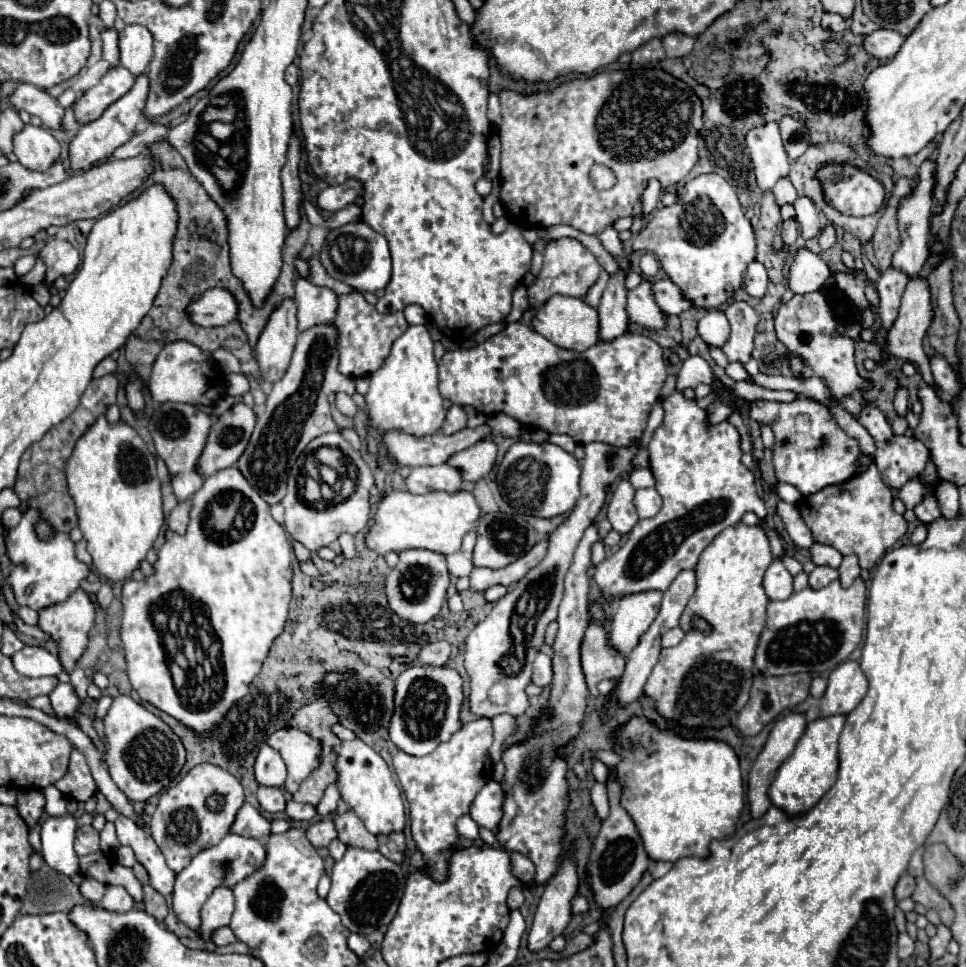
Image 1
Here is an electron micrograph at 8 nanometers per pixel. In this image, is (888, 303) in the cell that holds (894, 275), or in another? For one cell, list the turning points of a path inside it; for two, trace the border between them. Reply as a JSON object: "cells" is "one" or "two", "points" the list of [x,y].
{"cells":"one","points":[[881,285]]}

